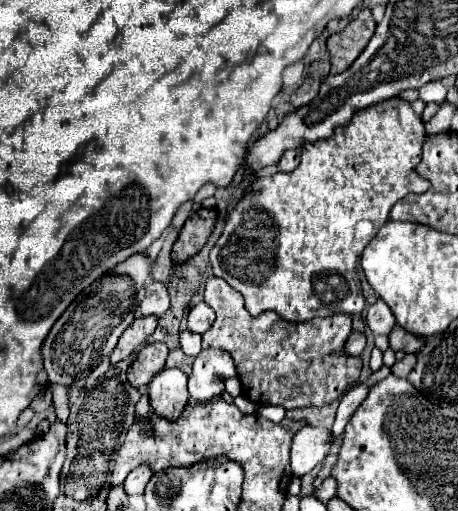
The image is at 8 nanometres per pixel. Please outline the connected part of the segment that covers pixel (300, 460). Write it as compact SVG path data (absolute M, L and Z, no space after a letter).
M304 426L292 442L292 472L294 476L304 476L316 468L332 446L332 432L328 428Z

